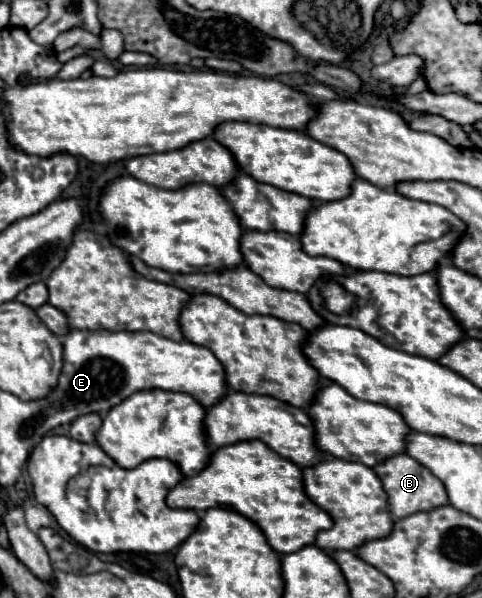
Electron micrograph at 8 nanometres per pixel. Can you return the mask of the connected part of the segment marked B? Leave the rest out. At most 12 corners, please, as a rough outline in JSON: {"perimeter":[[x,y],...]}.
{"perimeter":[[407,453],[373,471],[393,519],[449,503],[443,483]]}

